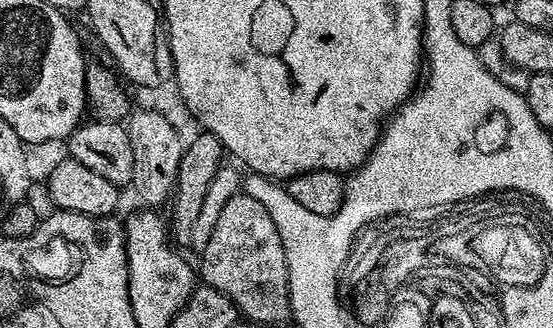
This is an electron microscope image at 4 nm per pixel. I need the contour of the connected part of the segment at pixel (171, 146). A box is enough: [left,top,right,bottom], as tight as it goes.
[127,109,183,207]

